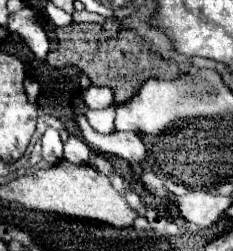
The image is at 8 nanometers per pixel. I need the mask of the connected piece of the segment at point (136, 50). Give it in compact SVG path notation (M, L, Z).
M68 24L56 30L58 34L58 48L52 50L48 54L48 64L54 68L66 66L66 64L74 64L78 68L82 68L92 84L96 86L108 86L114 90L116 102L124 104L128 102L144 84L144 80L156 76L156 78L166 78L172 80L176 78L176 66L172 64L158 64L160 60L154 58L152 50L148 48L148 44L136 36L136 32L132 30L120 30L114 38L110 38L108 42L98 42L100 36L100 26L98 24Z

